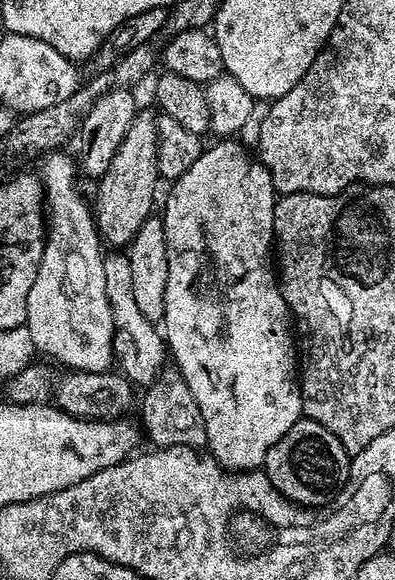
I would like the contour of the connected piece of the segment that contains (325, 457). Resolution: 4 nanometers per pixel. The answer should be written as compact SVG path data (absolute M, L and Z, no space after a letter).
M301 418L294 426L290 426L290 430L281 440L270 446L262 470L287 500L293 500L294 503L306 508L322 508L325 504L332 503L336 493L348 480L349 463L350 453L344 449L342 442L338 442L338 438L334 438L334 434L330 434L330 430L326 430L326 426Z

